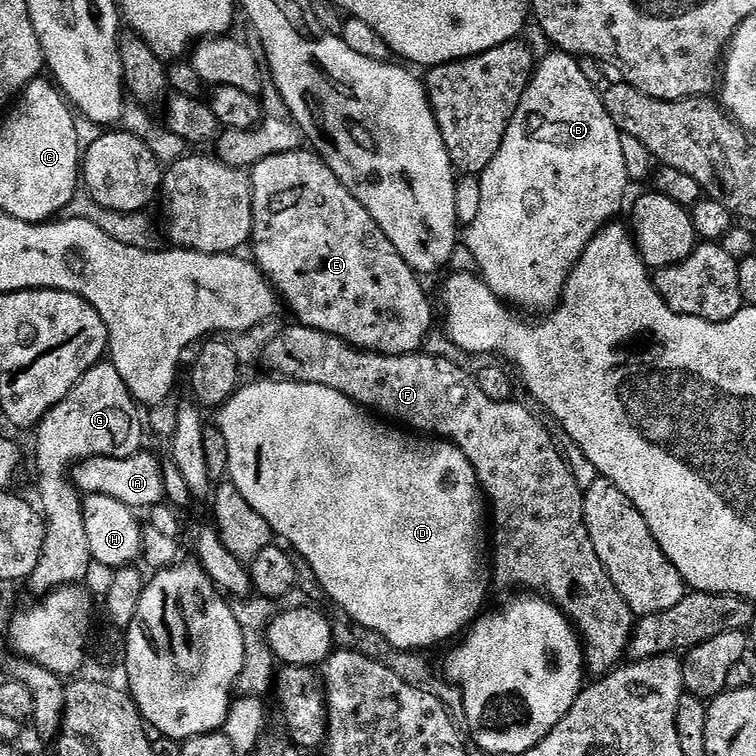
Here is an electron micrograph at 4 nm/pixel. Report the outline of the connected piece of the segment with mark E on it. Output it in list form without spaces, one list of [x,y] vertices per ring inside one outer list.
[[[312,150],[278,153],[253,165],[250,168],[250,175],[252,178],[250,248],[256,251],[254,262],[260,267],[261,272],[272,281],[272,286],[276,289],[279,299],[283,303],[284,300],[288,303],[289,310],[296,315],[293,317],[308,328],[322,330],[326,334],[342,338],[346,343],[365,352],[381,352],[387,356],[405,356],[411,352],[421,351],[424,348],[424,340],[434,328],[432,304],[428,301],[427,290],[420,285],[421,277],[406,262],[406,258],[402,258],[402,254],[398,254],[398,250],[394,250],[394,242],[390,242],[390,238],[386,238],[386,234],[382,234],[382,226],[378,226],[378,222],[374,222],[374,218],[370,218],[370,210],[366,210],[366,206],[362,206],[362,202],[358,202],[358,198],[354,198],[348,193],[346,186],[342,186],[342,182],[334,174],[334,170],[330,170],[330,166],[326,166],[323,158],[317,156]]]

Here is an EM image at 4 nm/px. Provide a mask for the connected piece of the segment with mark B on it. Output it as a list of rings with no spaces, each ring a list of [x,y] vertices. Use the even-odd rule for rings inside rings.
[[[552,50],[552,53],[545,58],[544,61],[539,61],[538,67],[532,73],[532,80],[528,83],[527,90],[522,94],[522,102],[518,102],[518,110],[514,110],[514,118],[510,118],[510,126],[506,130],[506,134],[502,138],[502,146],[498,150],[498,154],[494,154],[494,162],[490,162],[490,166],[486,166],[486,170],[481,172],[480,175],[480,185],[482,186],[482,207],[478,210],[478,218],[474,218],[472,224],[467,225],[466,231],[468,232],[462,236],[462,241],[466,246],[470,248],[472,254],[474,254],[474,259],[478,266],[479,275],[482,277],[484,283],[489,284],[492,288],[493,294],[498,297],[499,300],[504,301],[505,304],[511,306],[513,309],[520,310],[519,308],[525,308],[528,312],[540,312],[536,314],[547,314],[552,311],[560,302],[560,297],[564,295],[564,283],[567,282],[569,274],[572,273],[572,268],[578,262],[578,258],[584,253],[584,250],[588,243],[594,239],[601,231],[605,228],[607,224],[613,223],[617,219],[616,216],[620,212],[620,207],[624,204],[624,195],[628,192],[628,187],[630,187],[630,181],[628,175],[626,174],[626,158],[622,158],[622,138],[621,131],[616,127],[616,123],[610,118],[610,114],[606,110],[604,105],[604,97],[598,91],[598,89],[590,82],[590,78],[586,78],[586,74],[582,74],[580,69],[580,60],[577,57],[559,50]]]

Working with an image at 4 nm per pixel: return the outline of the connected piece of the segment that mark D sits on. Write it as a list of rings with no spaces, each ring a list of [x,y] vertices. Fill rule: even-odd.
[[[283,378],[268,379],[272,380],[245,383],[219,409],[218,427],[226,438],[230,483],[238,486],[242,498],[246,498],[246,502],[250,502],[250,506],[254,506],[254,510],[258,510],[258,514],[266,518],[279,539],[281,536],[282,539],[289,540],[284,542],[290,545],[291,551],[299,559],[307,562],[310,570],[314,570],[317,585],[345,612],[344,616],[349,621],[376,631],[392,648],[404,652],[419,653],[435,644],[444,644],[452,639],[455,641],[485,611],[488,580],[490,584],[490,564],[486,559],[486,504],[482,499],[480,483],[474,474],[474,466],[470,466],[466,454],[462,454],[460,448],[447,440],[413,438],[399,427],[389,426],[387,423],[376,424],[377,417],[371,411],[321,384],[303,384]]]

